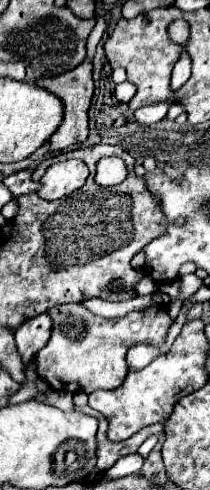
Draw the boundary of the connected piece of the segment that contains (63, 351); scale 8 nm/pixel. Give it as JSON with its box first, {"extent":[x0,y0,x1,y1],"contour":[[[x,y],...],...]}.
{"extent":[36,304,172,392],"contour":[[[64,304],[48,310],[52,318],[52,336],[36,356],[36,372],[52,390],[86,392],[112,390],[124,382],[126,352],[130,346],[148,342],[160,348],[172,324],[164,306],[152,306],[142,312],[130,312],[124,318],[102,318],[92,314],[84,304]]]}

